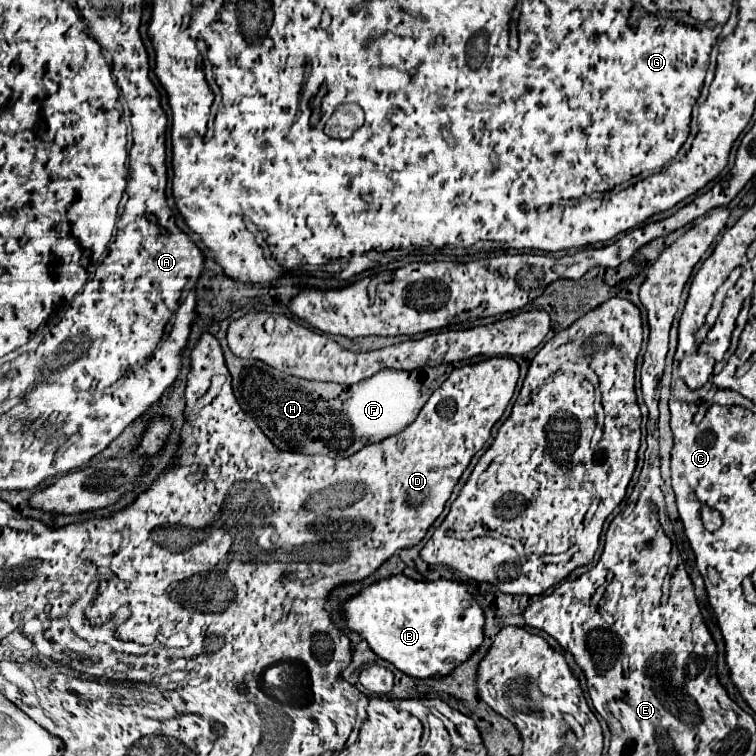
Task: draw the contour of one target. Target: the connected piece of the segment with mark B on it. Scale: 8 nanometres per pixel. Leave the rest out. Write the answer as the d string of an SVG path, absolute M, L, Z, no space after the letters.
M392 575L344 601L344 621L384 661L410 677L442 677L472 655L482 643L484 613L472 595L456 581L416 581Z

